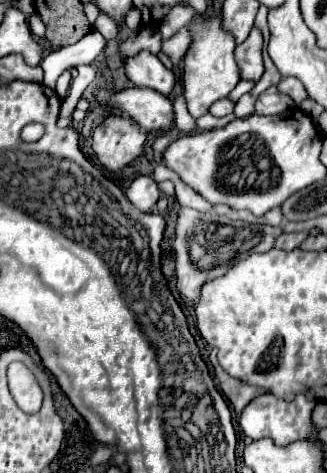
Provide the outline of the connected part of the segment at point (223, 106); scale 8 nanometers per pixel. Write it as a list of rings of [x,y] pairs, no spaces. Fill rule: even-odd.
[[[222,98],[210,106],[212,116],[224,116],[224,114],[230,114],[232,110],[234,110],[234,102],[230,102],[228,98]]]

